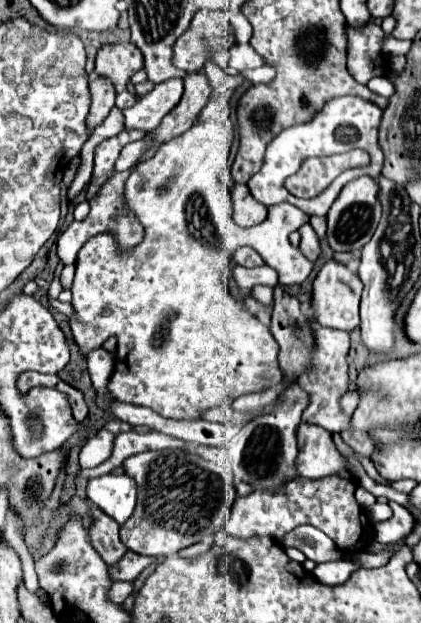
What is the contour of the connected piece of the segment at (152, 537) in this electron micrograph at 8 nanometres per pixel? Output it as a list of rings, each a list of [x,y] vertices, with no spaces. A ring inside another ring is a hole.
[[[184,449],[136,453],[122,461],[122,469],[138,485],[138,503],[132,517],[120,527],[120,539],[138,555],[174,555],[214,535],[224,527],[236,501],[232,479],[220,475],[216,465],[208,465],[208,461]]]

